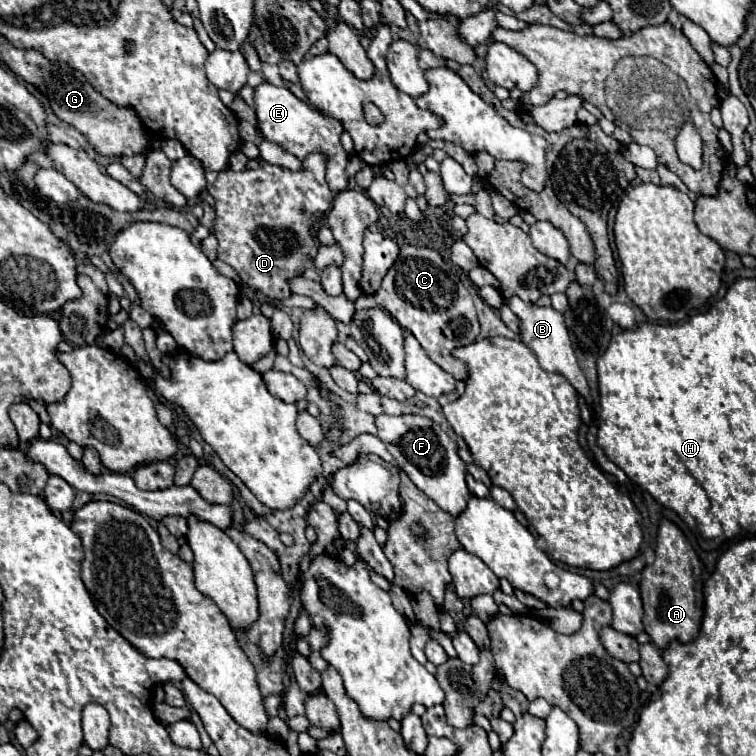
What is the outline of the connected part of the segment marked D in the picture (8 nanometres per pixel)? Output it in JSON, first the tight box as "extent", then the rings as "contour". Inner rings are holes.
{"extent":[205,154,333,298],"contour":[[[309,154],[299,172],[261,162],[257,170],[233,172],[227,168],[205,174],[207,190],[217,202],[213,234],[219,240],[219,260],[233,266],[243,284],[271,298],[289,298],[287,280],[313,266],[319,250],[315,228],[333,202],[325,182],[325,162],[323,154]]]}

